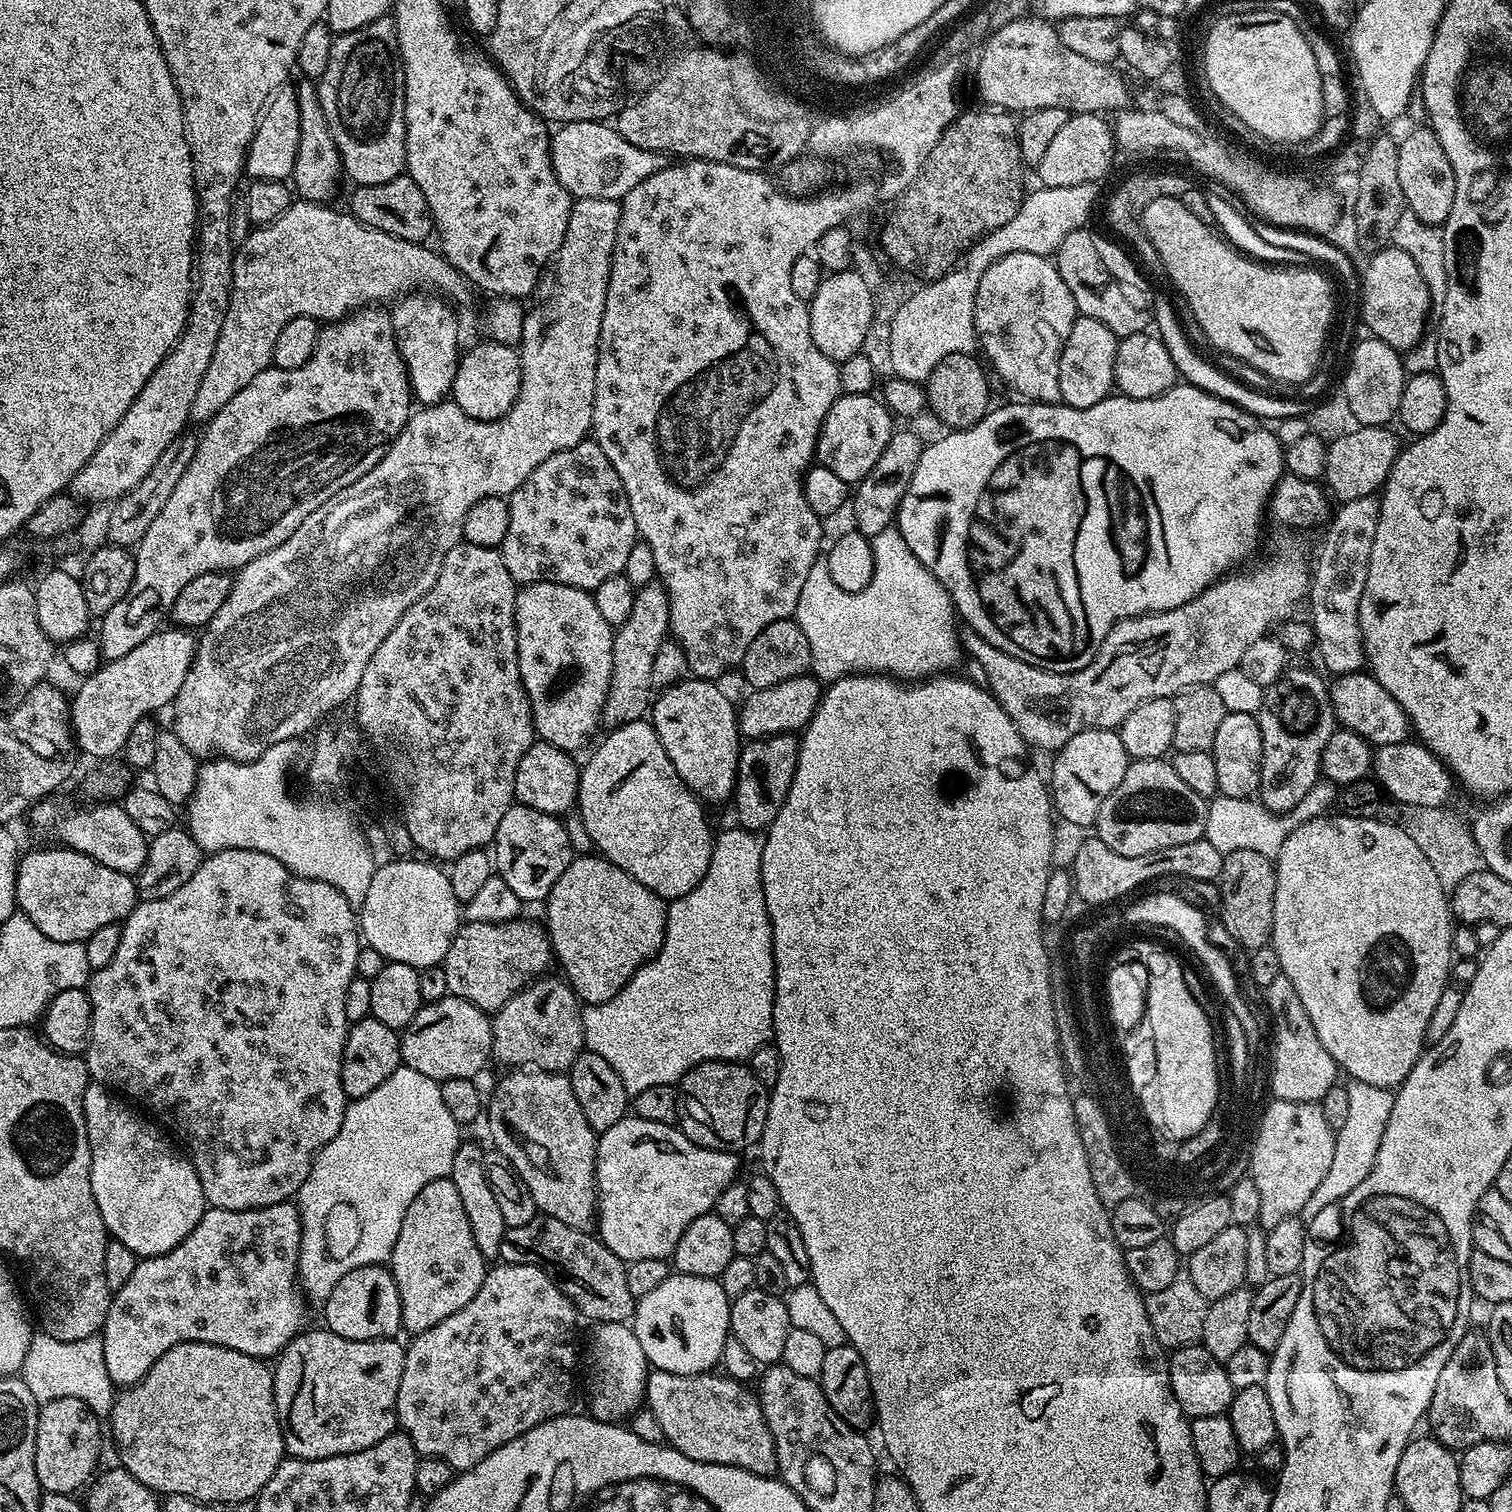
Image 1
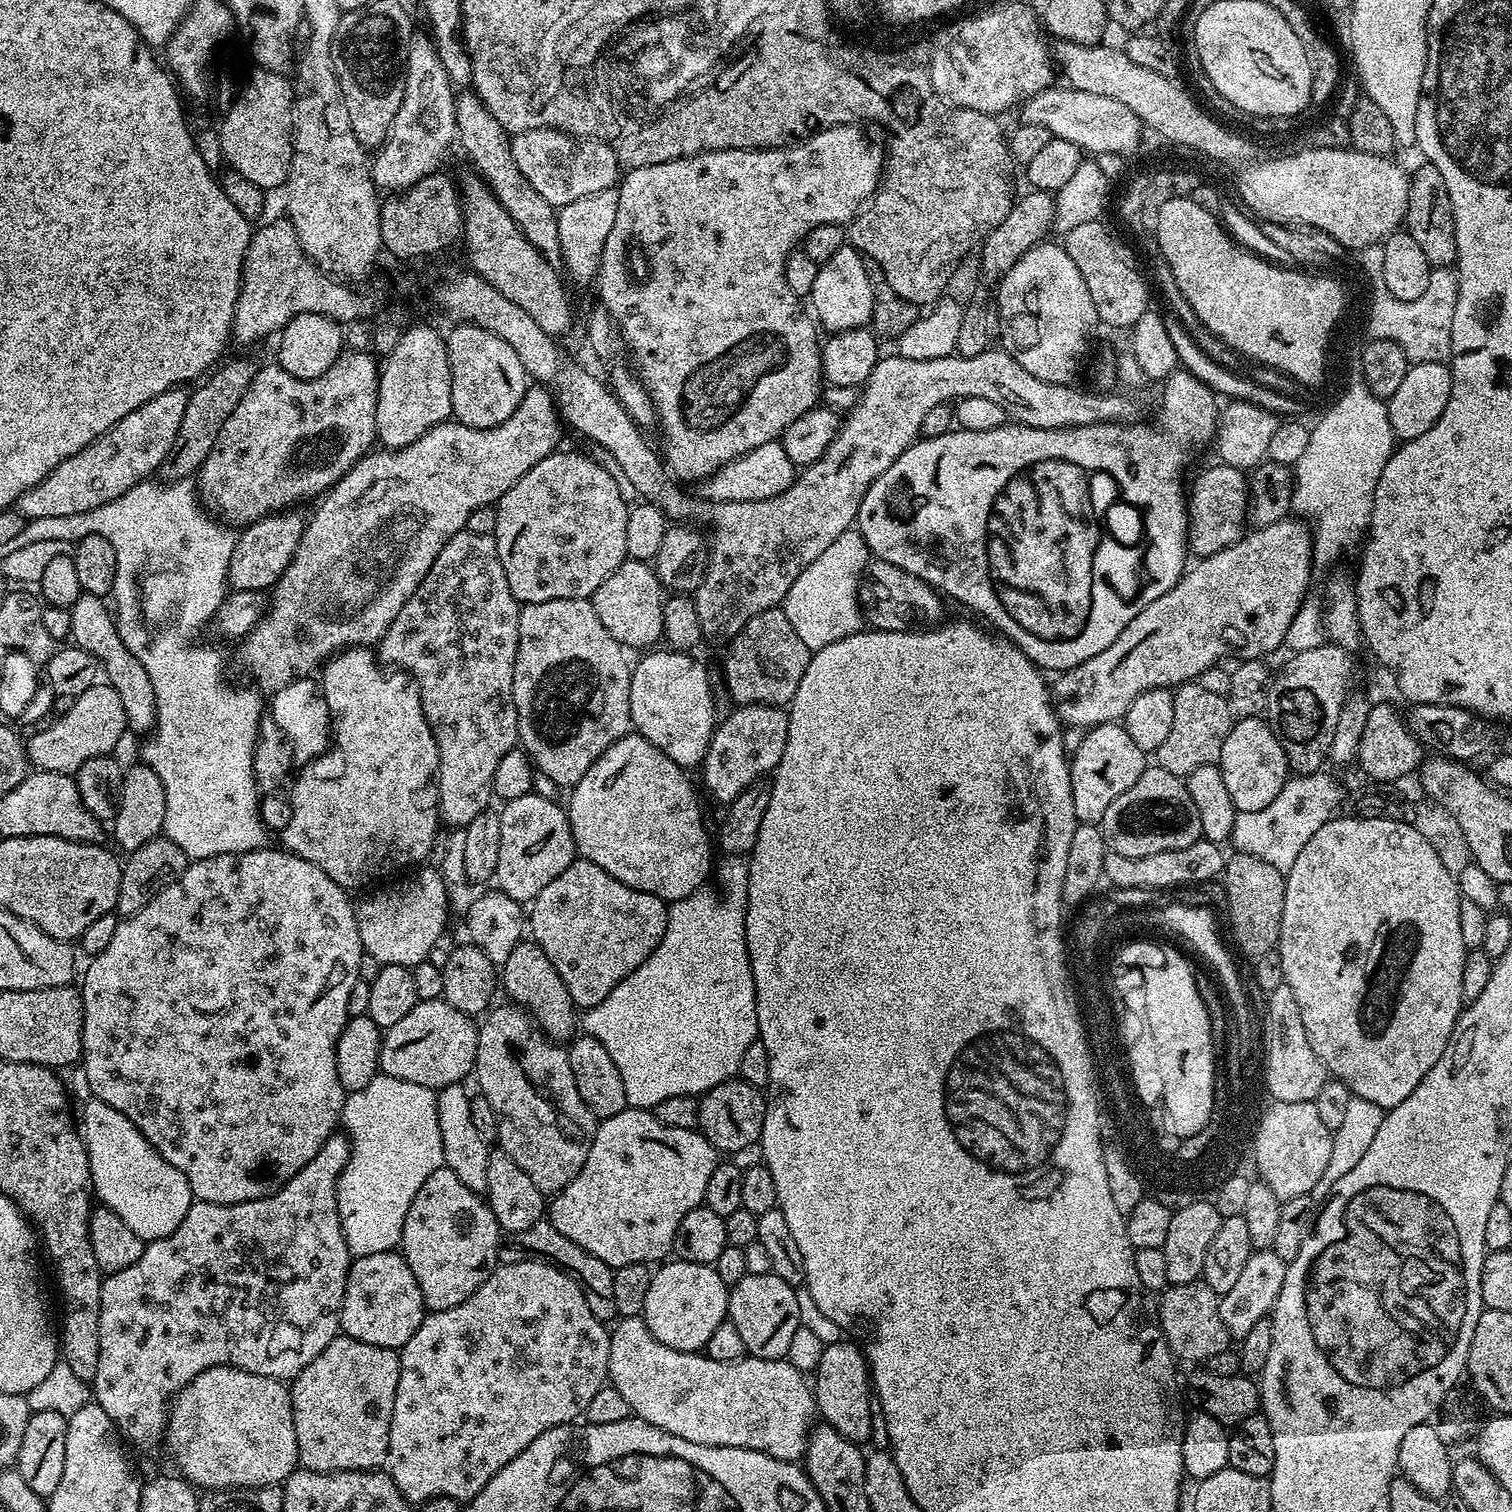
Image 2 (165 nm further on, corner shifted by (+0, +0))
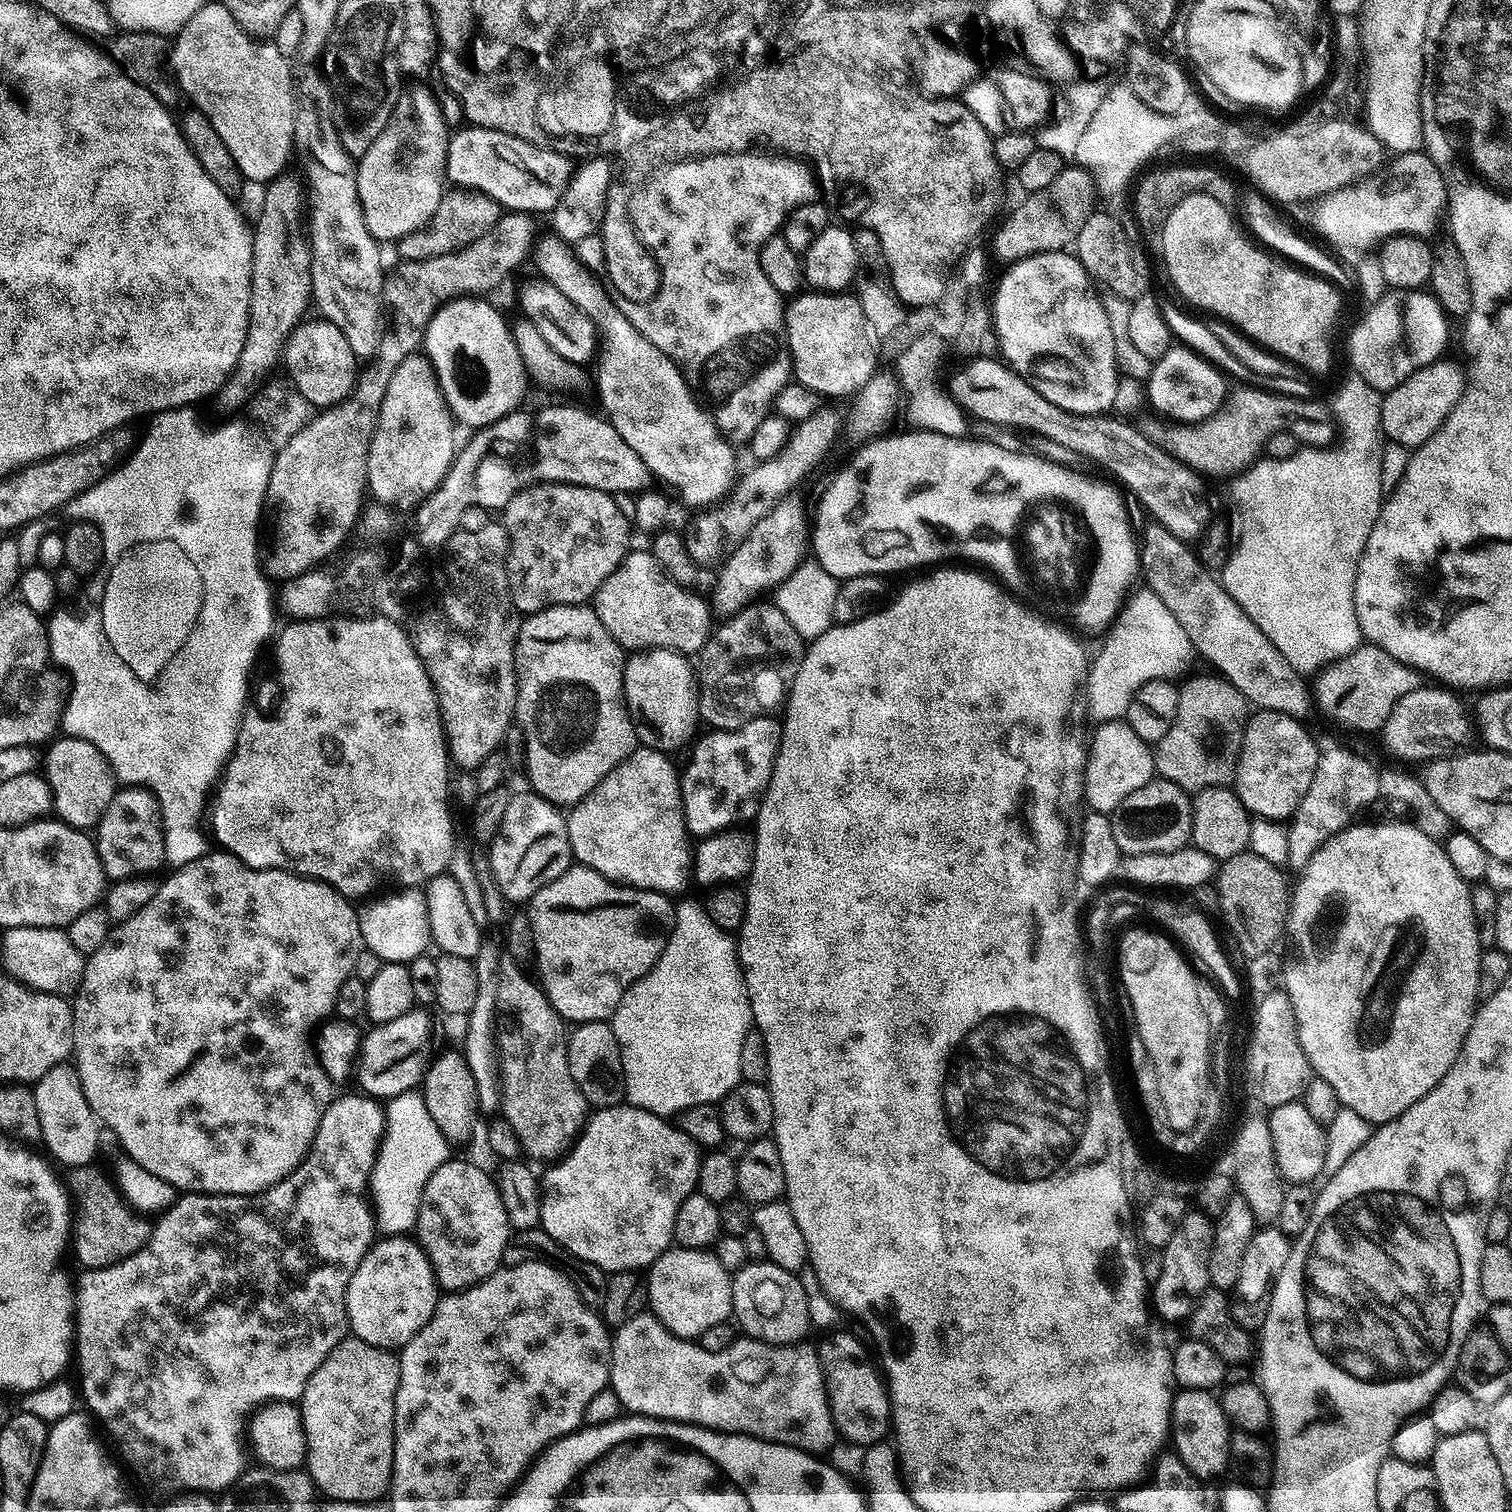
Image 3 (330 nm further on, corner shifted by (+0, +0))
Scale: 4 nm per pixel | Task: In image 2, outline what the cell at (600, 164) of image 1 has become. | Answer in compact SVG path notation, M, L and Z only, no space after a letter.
M557 128L530 129L511 137L512 153L518 170L546 198L546 202L559 210L586 194L616 188L622 176L622 167L611 143L569 135Z

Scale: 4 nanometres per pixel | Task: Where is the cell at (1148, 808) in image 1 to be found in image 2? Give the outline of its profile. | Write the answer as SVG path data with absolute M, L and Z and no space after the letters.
M1155 766L1145 767L1138 782L1134 782L1126 794L1118 794L1118 798L1106 806L1106 814L1100 819L1098 827L1104 833L1105 845L1122 858L1146 858L1150 854L1162 854L1162 850L1185 848L1201 839L1200 823L1189 802L1188 791L1184 789L1184 780Z

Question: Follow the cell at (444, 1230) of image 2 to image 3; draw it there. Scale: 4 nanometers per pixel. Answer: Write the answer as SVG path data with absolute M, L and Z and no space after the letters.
M449 1158L430 1174L422 1190L414 1236L432 1263L437 1285L445 1293L461 1292L498 1271L509 1235L500 1185L478 1165Z

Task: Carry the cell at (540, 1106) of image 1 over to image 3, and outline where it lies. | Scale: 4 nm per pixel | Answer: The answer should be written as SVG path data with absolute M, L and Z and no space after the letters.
M507 950L501 951L498 970L498 1006L496 1007L496 1046L500 1057L502 1085L502 1116L518 1134L523 1155L543 1162L555 1162L568 1151L580 1135L584 1121L590 1115L590 1106L570 1074L566 1022L548 1005L537 981L524 973L525 965L514 959Z

